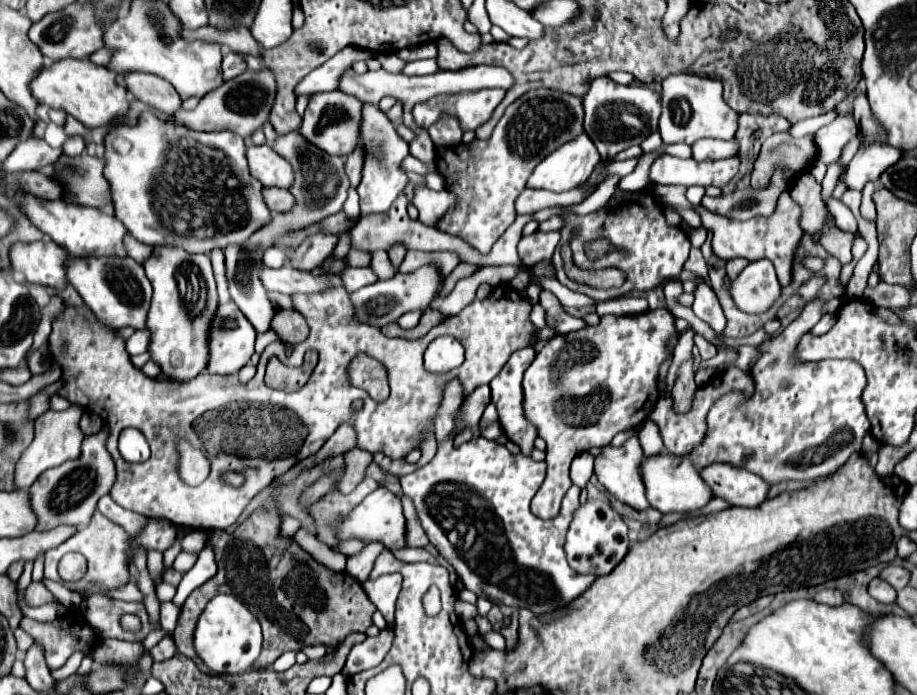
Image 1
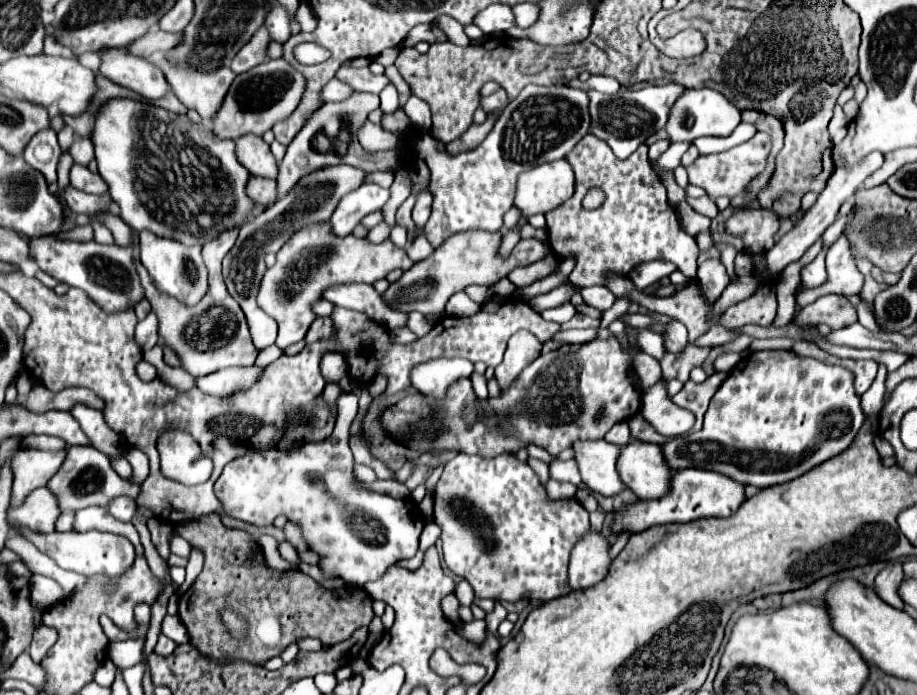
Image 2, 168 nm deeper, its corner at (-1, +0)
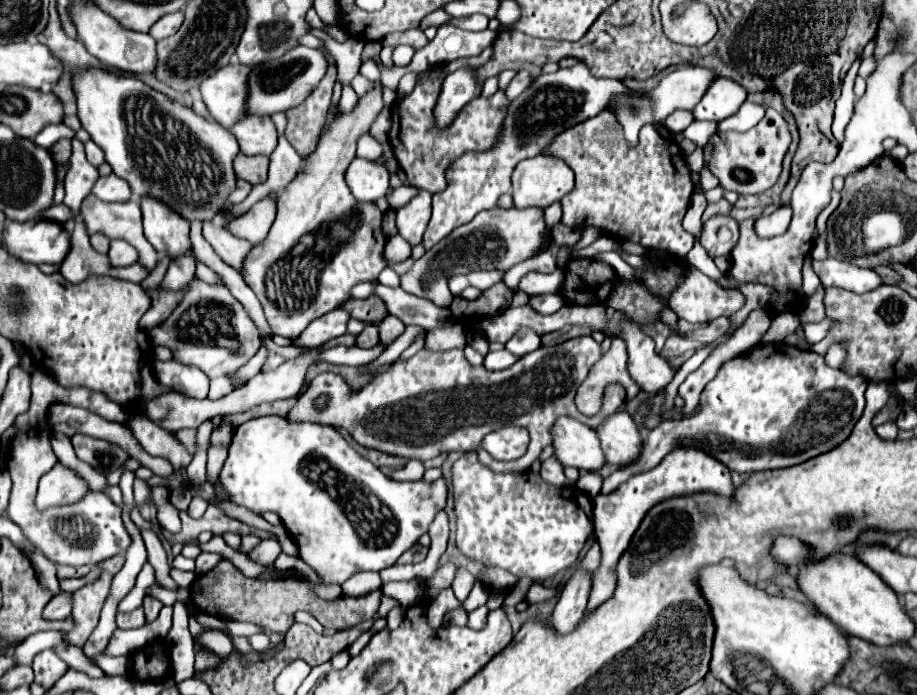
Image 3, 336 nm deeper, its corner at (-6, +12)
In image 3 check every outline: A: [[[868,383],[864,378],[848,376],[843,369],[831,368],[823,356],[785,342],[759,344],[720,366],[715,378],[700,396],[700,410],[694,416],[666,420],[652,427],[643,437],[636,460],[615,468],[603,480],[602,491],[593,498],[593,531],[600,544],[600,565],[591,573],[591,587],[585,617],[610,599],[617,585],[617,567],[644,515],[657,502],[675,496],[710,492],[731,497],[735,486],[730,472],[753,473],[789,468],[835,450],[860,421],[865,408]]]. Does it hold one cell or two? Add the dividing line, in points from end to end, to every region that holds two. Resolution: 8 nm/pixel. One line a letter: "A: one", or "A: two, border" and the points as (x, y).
A: two, border (730, 471), (703, 449), (677, 447), (650, 469), (632, 475), (610, 493), (601, 493)

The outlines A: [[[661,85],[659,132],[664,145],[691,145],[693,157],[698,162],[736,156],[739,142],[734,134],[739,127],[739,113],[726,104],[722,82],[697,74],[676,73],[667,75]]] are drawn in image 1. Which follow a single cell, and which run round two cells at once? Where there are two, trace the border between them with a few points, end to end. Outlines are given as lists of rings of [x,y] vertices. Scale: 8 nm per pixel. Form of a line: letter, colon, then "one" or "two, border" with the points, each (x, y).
A: two, border (734, 138), (723, 140), (713, 137), (701, 137), (690, 144)

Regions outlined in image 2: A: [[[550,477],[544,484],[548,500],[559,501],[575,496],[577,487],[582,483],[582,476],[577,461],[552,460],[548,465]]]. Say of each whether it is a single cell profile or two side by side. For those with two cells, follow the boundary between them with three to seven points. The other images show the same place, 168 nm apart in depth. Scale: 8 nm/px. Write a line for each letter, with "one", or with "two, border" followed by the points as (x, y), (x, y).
A: two, border (550, 477), (553, 476), (557, 480), (565, 480), (577, 486)

